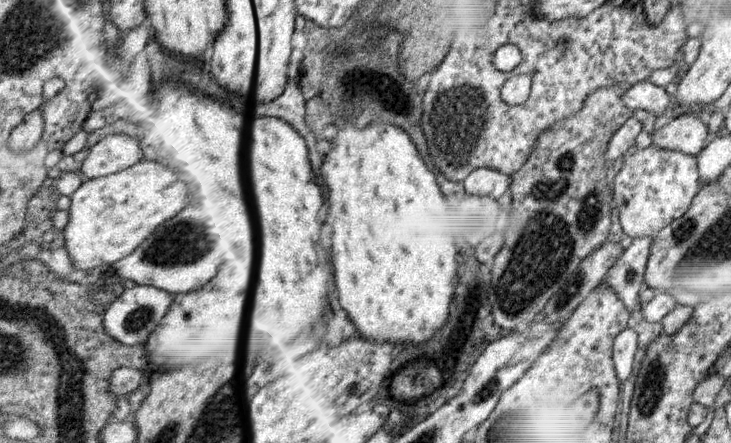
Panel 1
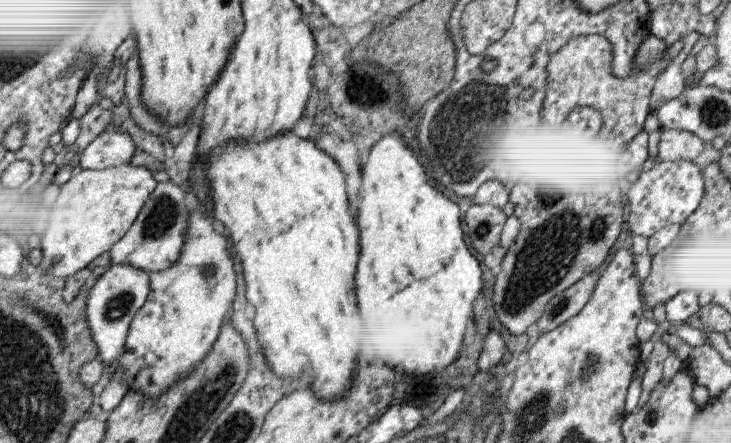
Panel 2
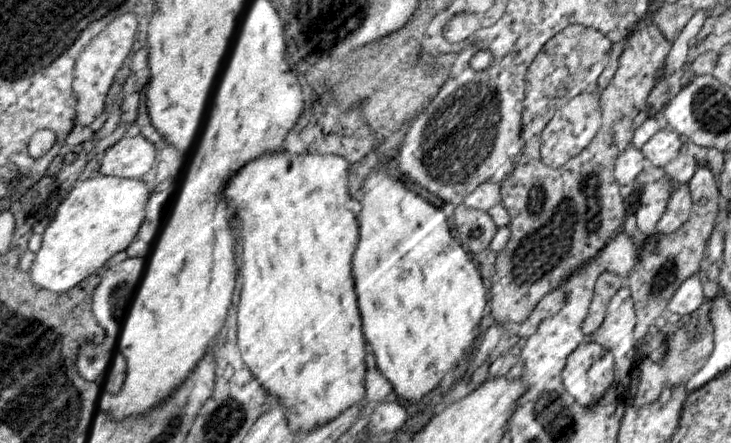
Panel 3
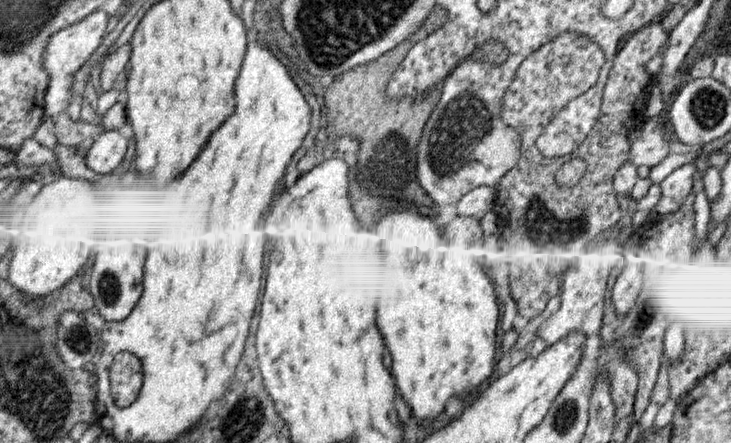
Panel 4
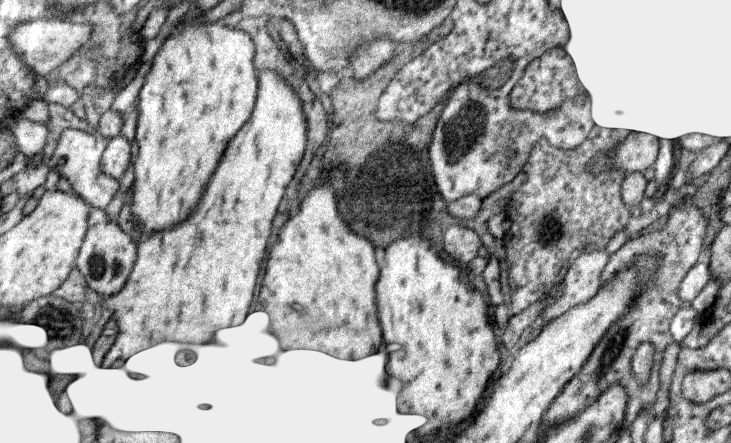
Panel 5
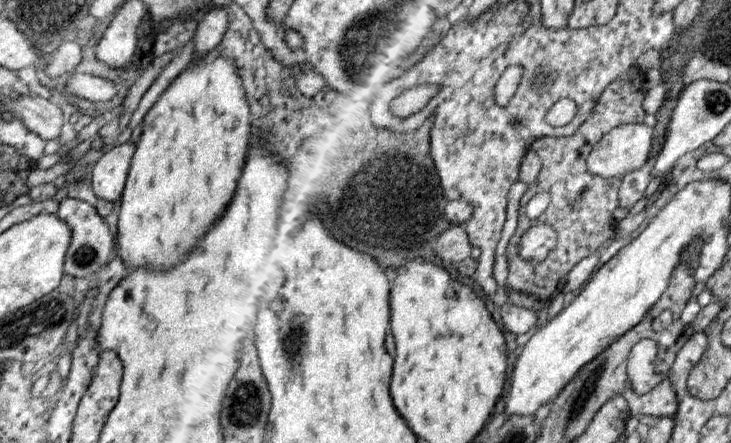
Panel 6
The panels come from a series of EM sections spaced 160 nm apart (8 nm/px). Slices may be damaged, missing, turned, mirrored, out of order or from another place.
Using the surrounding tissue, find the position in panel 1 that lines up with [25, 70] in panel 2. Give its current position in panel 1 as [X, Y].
[38, 75]

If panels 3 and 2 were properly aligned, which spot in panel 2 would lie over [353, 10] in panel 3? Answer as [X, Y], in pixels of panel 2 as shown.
[365, 15]

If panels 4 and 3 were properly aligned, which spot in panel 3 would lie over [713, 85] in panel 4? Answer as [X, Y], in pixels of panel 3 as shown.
[716, 84]

